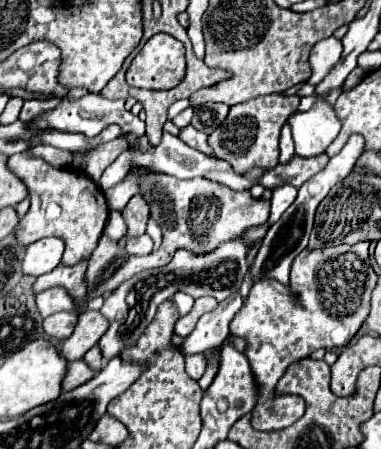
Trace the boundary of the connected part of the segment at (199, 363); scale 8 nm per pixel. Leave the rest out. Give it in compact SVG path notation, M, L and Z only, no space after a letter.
M195 354L195 356L187 356L185 358L185 368L187 368L187 374L195 380L199 380L205 372L205 358L201 354Z

